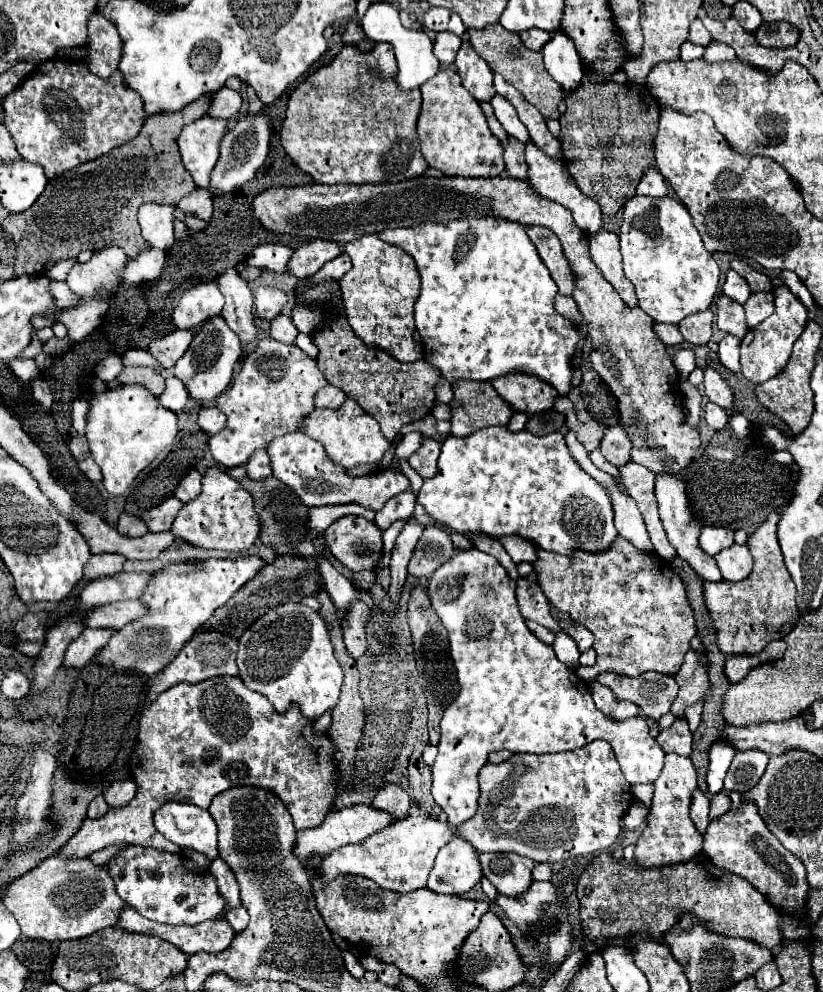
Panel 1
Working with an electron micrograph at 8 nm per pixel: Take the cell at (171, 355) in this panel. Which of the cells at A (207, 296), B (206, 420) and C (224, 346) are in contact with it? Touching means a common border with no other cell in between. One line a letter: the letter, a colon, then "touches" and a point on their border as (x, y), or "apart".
A: touches (184, 328)
B: apart
C: touches (186, 349)

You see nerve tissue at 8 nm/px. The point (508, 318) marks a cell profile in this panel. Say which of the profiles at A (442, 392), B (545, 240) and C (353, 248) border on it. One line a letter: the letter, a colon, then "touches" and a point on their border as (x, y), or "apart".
A: touches (445, 380)
B: touches (541, 259)
C: touches (417, 273)

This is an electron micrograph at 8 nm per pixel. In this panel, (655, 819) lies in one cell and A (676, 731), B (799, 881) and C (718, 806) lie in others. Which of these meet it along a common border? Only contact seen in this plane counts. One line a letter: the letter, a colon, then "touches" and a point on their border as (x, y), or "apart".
A: touches (677, 754)
B: touches (702, 843)
C: apart

